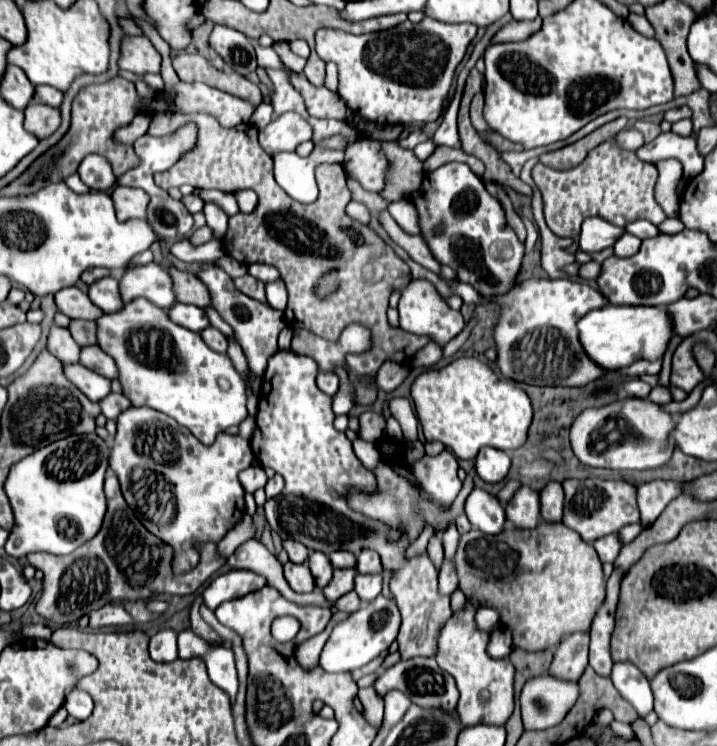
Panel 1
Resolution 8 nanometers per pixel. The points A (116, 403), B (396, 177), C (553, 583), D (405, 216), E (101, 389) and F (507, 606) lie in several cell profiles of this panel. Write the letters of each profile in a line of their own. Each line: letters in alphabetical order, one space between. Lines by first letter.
A
B
C F
D
E

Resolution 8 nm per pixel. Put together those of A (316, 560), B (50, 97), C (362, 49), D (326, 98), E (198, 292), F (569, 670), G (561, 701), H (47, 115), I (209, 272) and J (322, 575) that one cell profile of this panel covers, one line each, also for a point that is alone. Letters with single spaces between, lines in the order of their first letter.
A J
B
C
D
E
F
G
H
I

